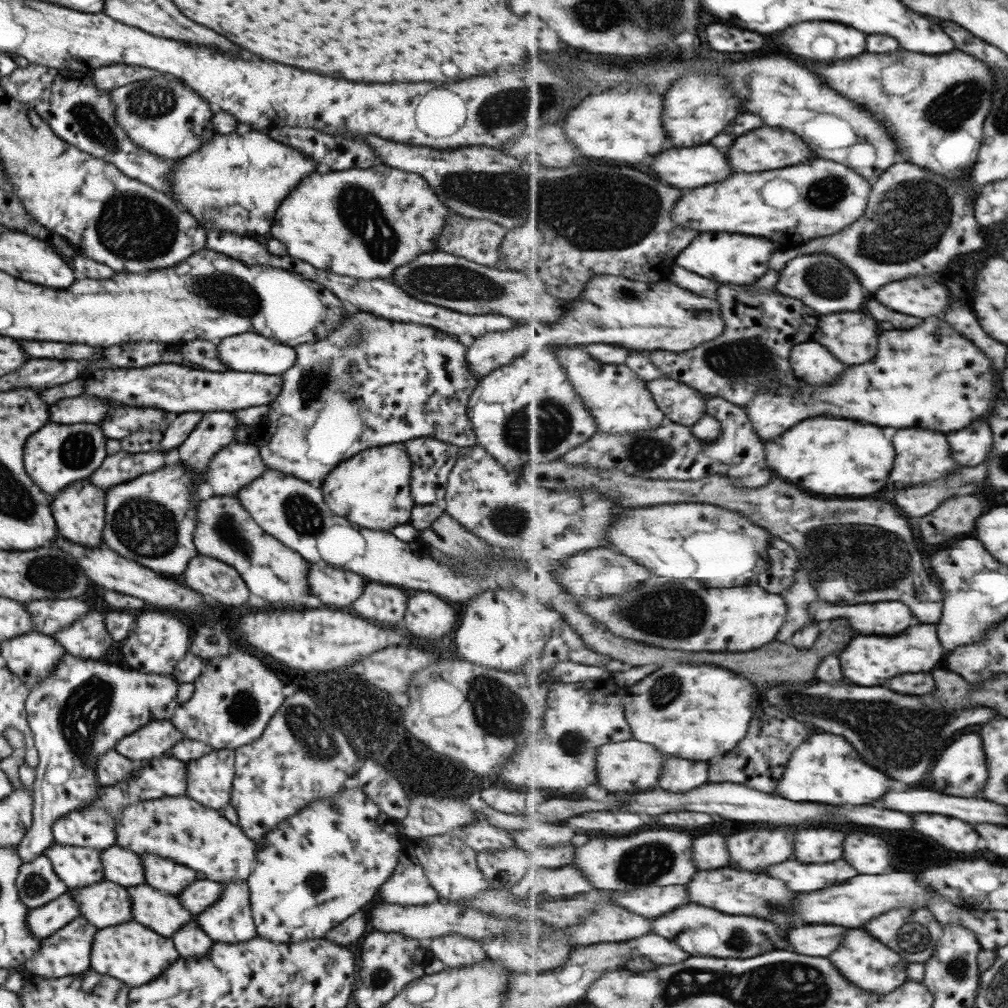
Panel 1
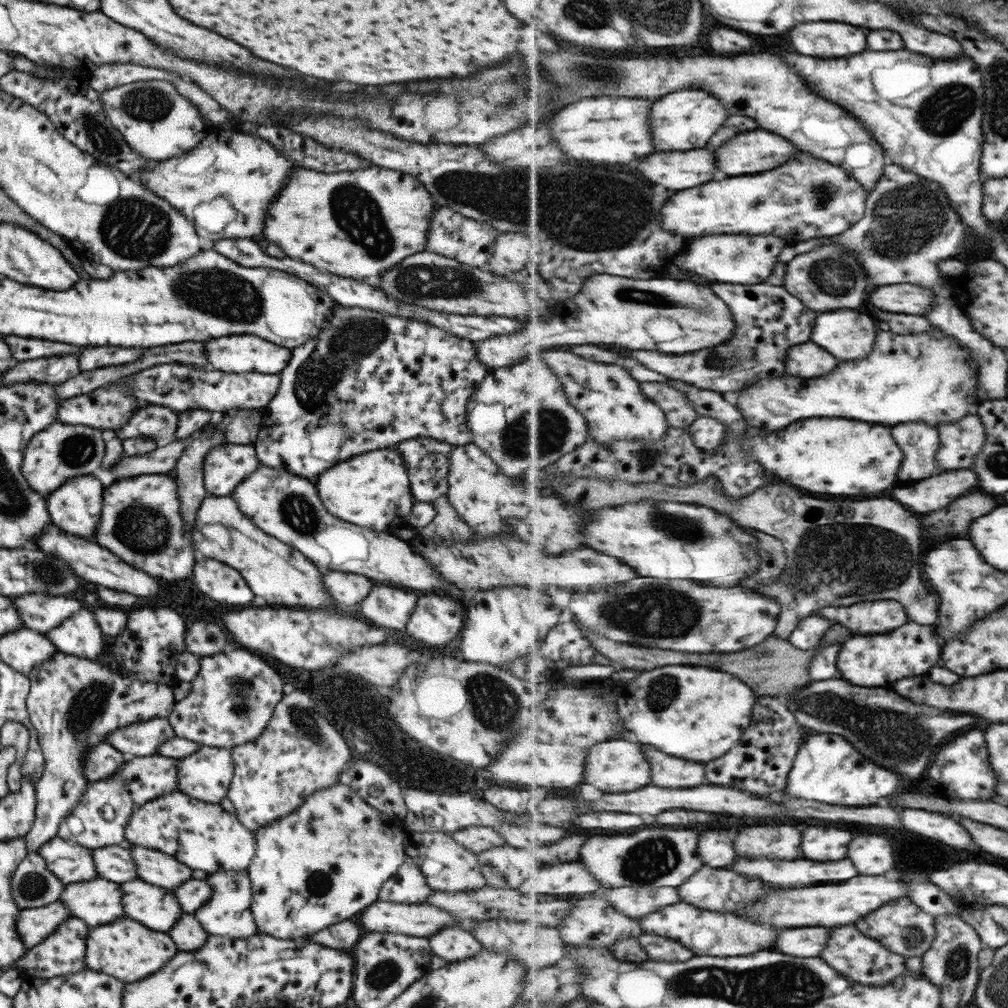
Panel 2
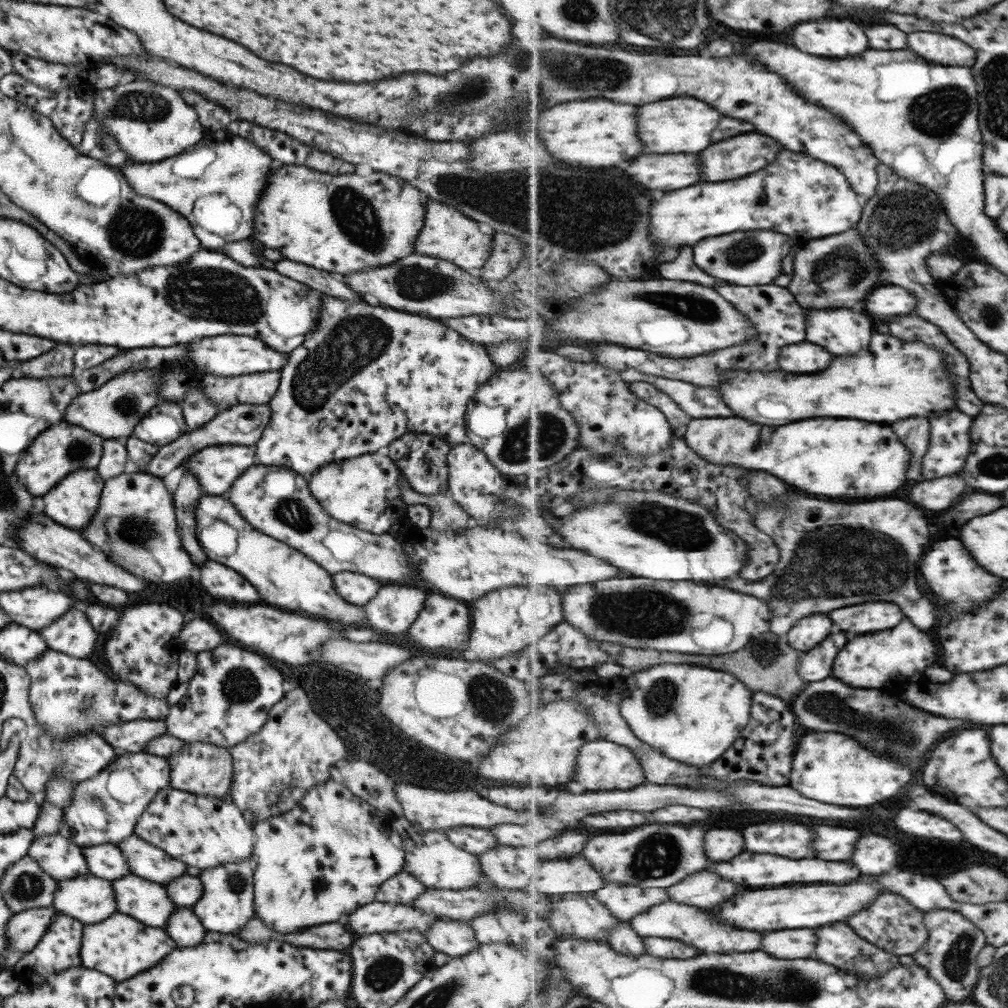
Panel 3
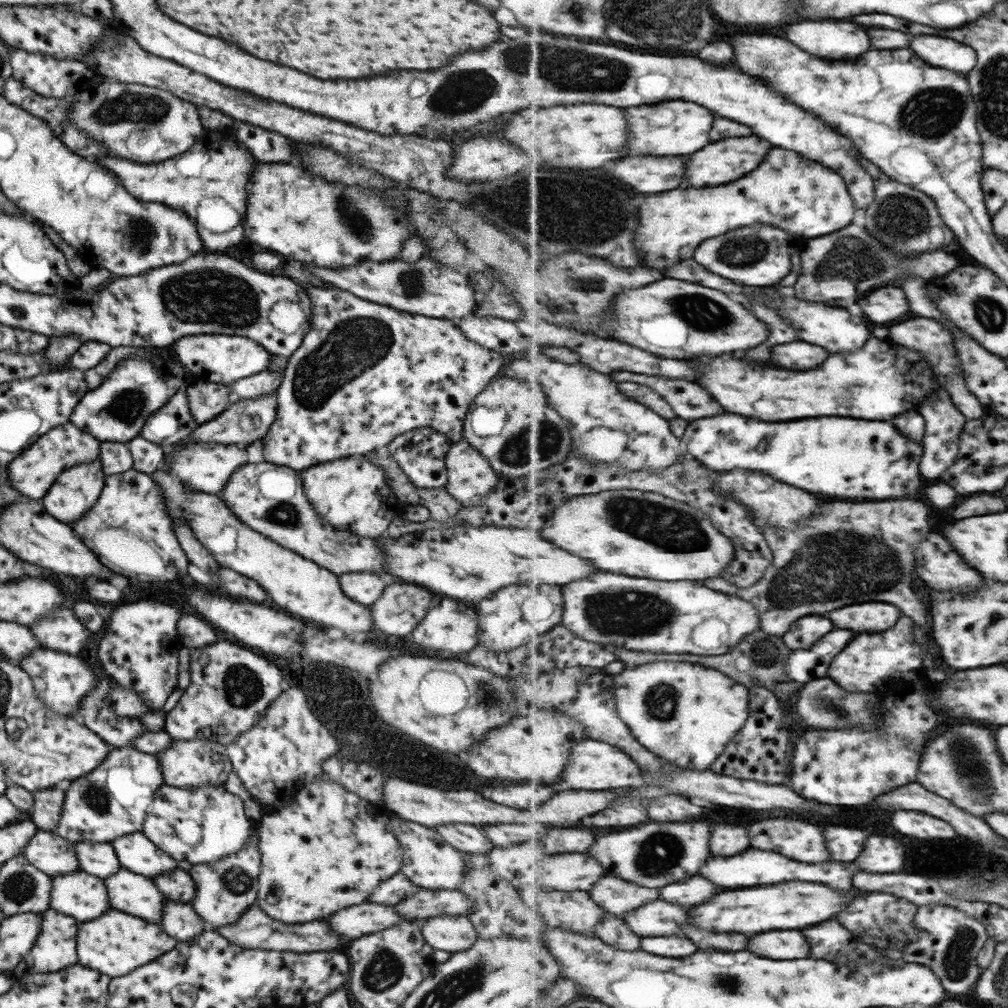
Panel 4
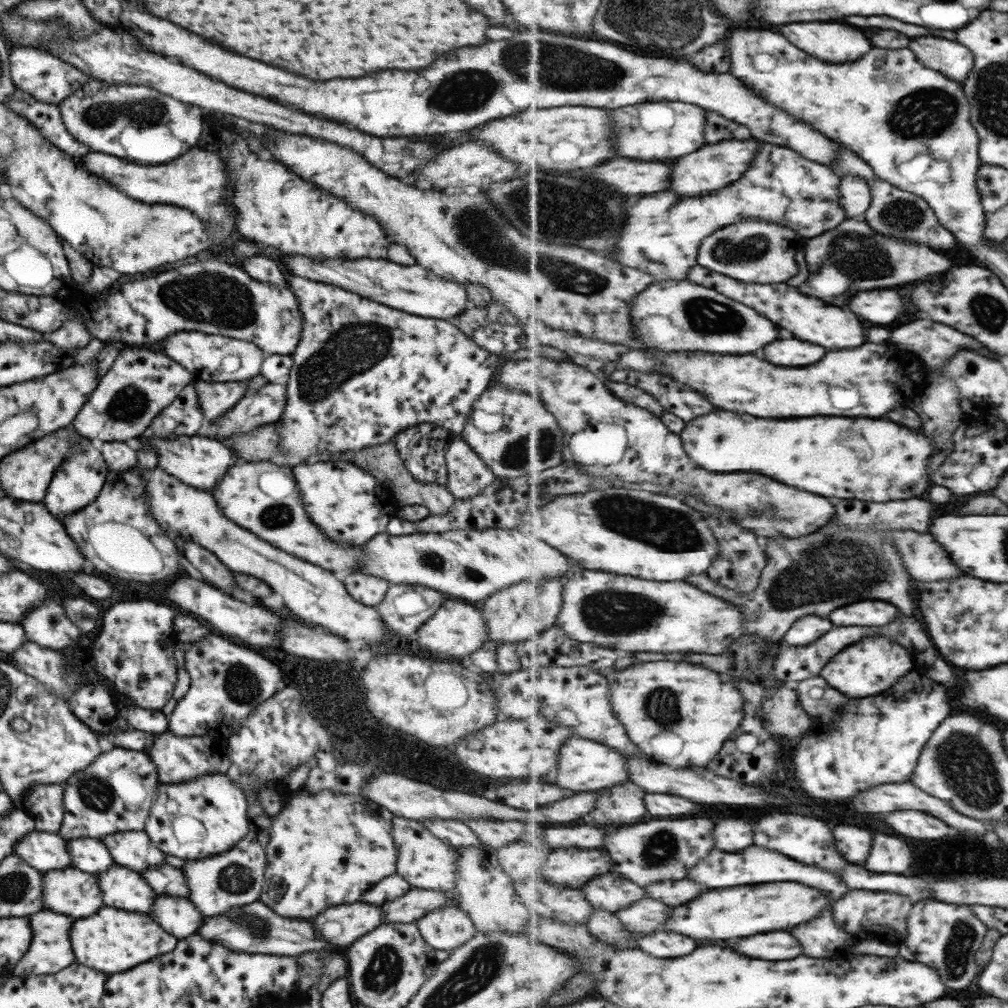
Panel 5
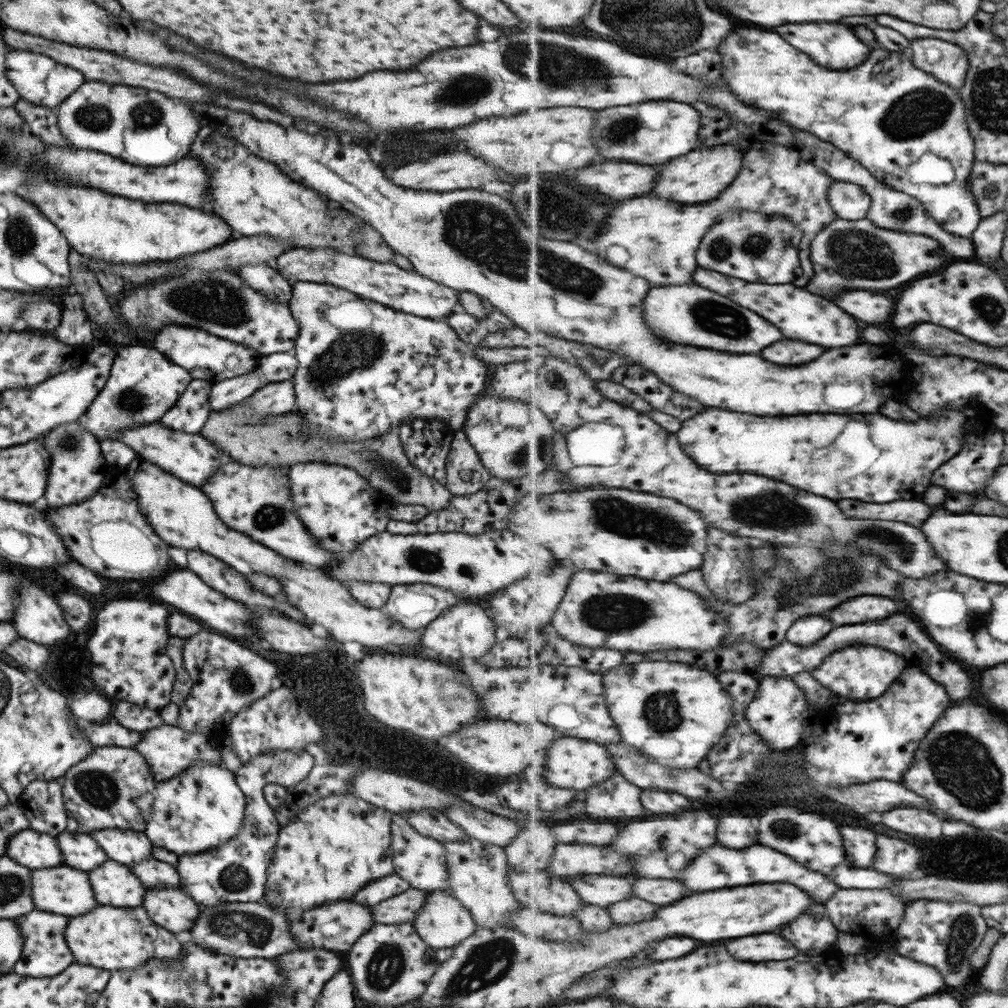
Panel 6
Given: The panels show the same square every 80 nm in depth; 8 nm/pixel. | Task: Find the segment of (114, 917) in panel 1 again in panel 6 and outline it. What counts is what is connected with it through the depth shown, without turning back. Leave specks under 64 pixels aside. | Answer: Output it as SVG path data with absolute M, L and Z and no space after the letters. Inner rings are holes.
M67 865L40 868L30 872L30 897L35 910L44 910L65 917L79 916L93 908L95 899L86 872Z

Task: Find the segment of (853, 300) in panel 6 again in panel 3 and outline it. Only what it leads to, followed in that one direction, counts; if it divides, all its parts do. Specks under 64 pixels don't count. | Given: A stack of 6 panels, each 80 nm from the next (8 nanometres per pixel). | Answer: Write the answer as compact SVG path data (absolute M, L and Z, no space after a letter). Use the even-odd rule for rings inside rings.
M883 286L867 298L869 314L881 320L891 316L911 314L915 310L915 304L917 304L915 296L908 288L901 288L901 286Z

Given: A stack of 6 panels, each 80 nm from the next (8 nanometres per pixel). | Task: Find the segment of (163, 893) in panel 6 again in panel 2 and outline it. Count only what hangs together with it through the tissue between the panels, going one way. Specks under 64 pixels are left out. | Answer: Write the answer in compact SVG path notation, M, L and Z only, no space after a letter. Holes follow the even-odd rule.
M181 914L177 917L177 922L173 924L171 930L166 932L171 936L177 951L195 952L205 944L207 934L193 914Z

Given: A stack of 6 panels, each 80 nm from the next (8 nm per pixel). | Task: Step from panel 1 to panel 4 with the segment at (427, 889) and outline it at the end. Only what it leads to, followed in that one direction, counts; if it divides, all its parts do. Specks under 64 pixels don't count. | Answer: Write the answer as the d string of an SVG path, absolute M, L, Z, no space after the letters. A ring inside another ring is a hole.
M399 872L382 880L367 897L367 901L375 904L393 906L397 904L397 902L402 901L406 896L411 896L418 890L418 885L409 882L409 880Z

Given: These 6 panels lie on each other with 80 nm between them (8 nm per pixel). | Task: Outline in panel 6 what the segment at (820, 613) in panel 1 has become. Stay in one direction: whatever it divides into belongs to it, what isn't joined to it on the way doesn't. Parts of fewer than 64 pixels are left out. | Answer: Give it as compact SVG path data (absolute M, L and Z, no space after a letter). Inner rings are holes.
M861 596L849 600L847 604L839 604L833 610L831 620L837 622L839 626L865 624L865 622L889 618L897 610L903 610L903 606L897 606L897 602L887 596Z

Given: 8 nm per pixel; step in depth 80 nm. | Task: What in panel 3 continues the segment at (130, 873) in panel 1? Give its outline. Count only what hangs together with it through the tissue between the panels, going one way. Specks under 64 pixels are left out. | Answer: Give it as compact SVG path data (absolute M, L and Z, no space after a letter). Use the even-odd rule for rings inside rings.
M112 844L82 847L85 864L90 875L105 880L117 880L131 873L121 851Z

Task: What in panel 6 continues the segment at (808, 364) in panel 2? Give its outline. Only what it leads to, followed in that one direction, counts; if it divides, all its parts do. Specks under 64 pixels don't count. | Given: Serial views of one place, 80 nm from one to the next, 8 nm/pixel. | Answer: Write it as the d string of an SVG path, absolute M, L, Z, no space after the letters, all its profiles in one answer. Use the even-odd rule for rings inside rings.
M781 340L769 348L765 348L763 356L777 364L805 364L819 358L825 352L821 346L795 342L795 340Z

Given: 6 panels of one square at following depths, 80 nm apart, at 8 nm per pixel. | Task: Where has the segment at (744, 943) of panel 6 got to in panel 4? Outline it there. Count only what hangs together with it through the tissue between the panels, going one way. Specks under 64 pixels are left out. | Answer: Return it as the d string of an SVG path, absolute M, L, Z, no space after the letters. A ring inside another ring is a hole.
M799 930L785 932L767 932L765 936L753 936L749 950L759 956L769 956L773 960L797 960L811 957L809 942Z

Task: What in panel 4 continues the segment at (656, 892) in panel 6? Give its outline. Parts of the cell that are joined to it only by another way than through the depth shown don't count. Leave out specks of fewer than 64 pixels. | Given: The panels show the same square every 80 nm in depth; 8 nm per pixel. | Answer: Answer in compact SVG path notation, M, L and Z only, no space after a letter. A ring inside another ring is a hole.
M693 876L693 878L688 877L679 882L668 884L658 891L660 898L671 904L695 906L695 904L701 904L701 902L707 902L709 898L713 898L715 894L721 894L723 890L725 888L709 882L703 876Z

